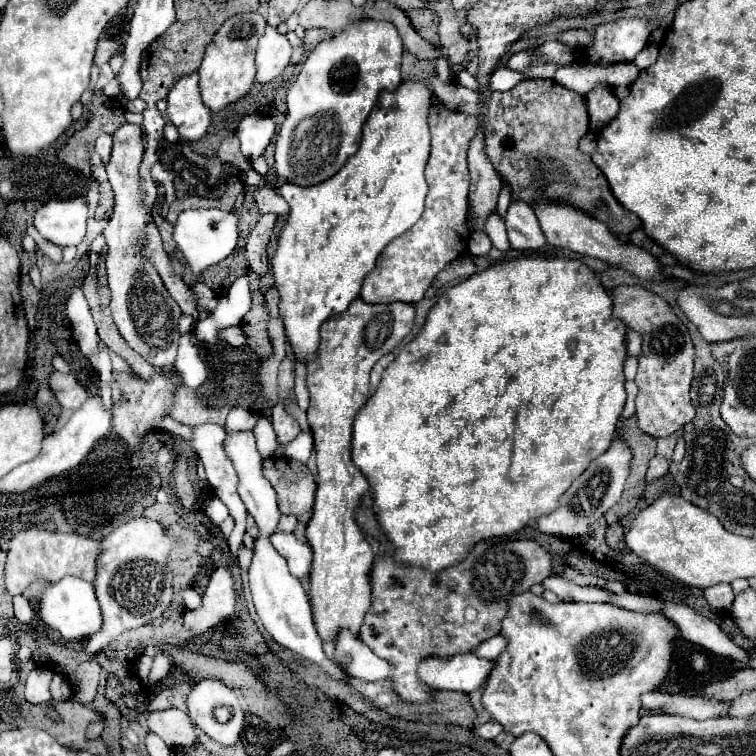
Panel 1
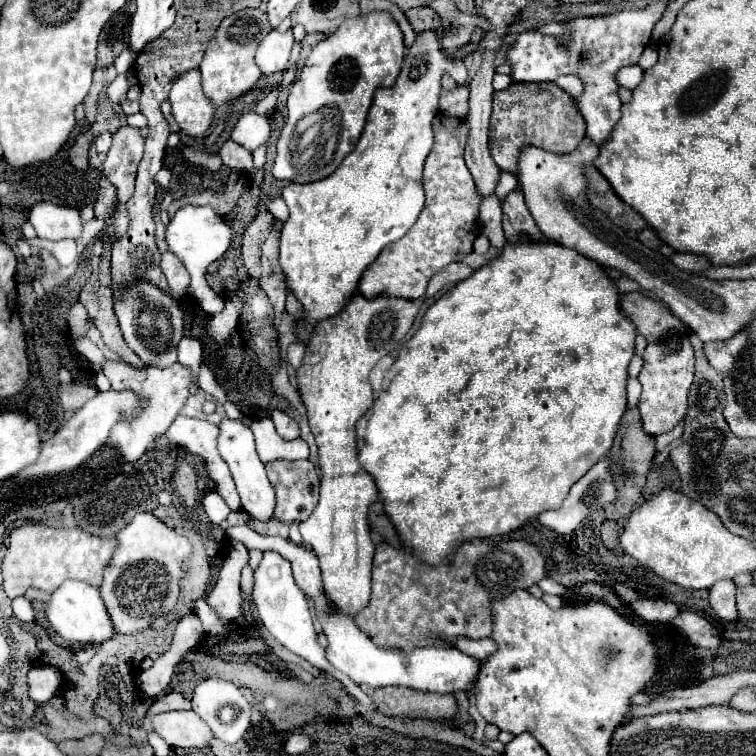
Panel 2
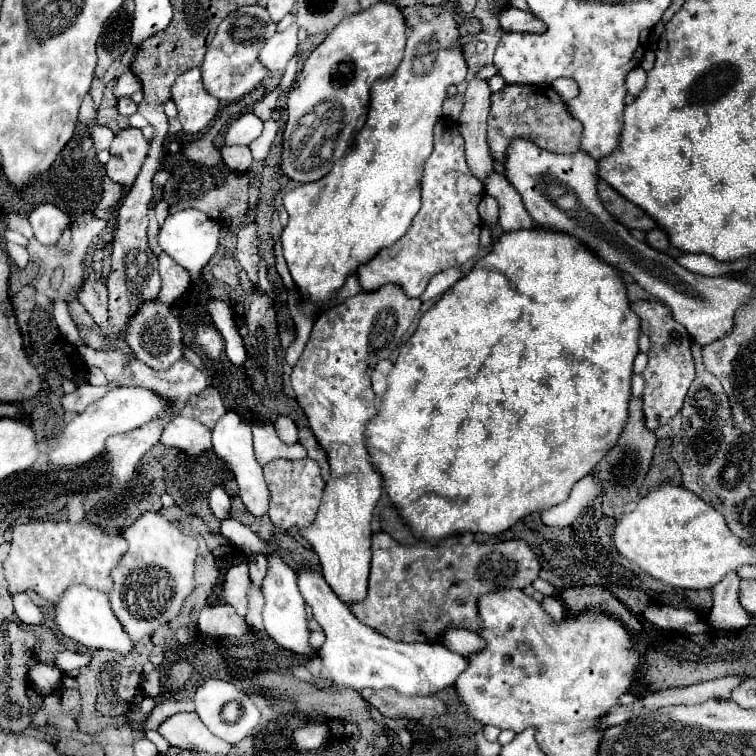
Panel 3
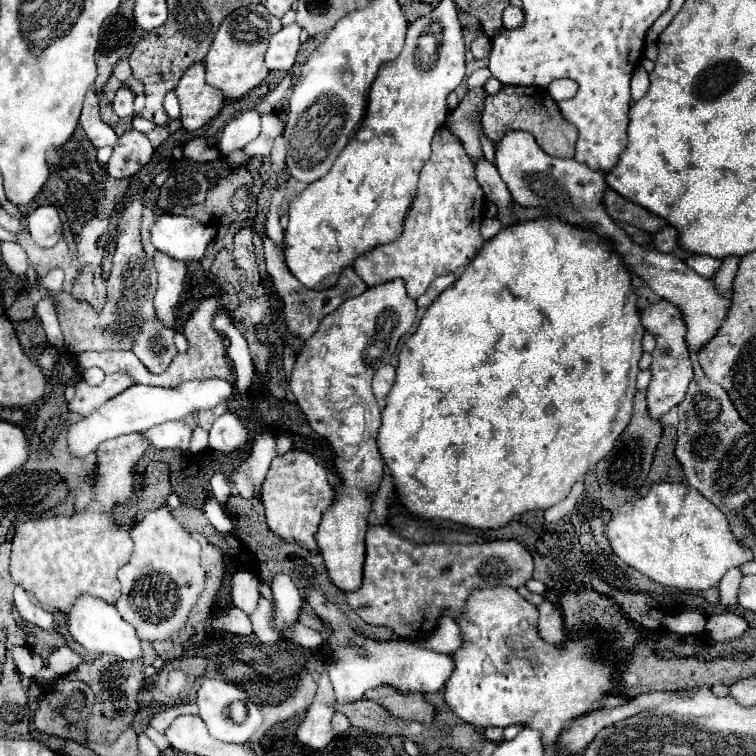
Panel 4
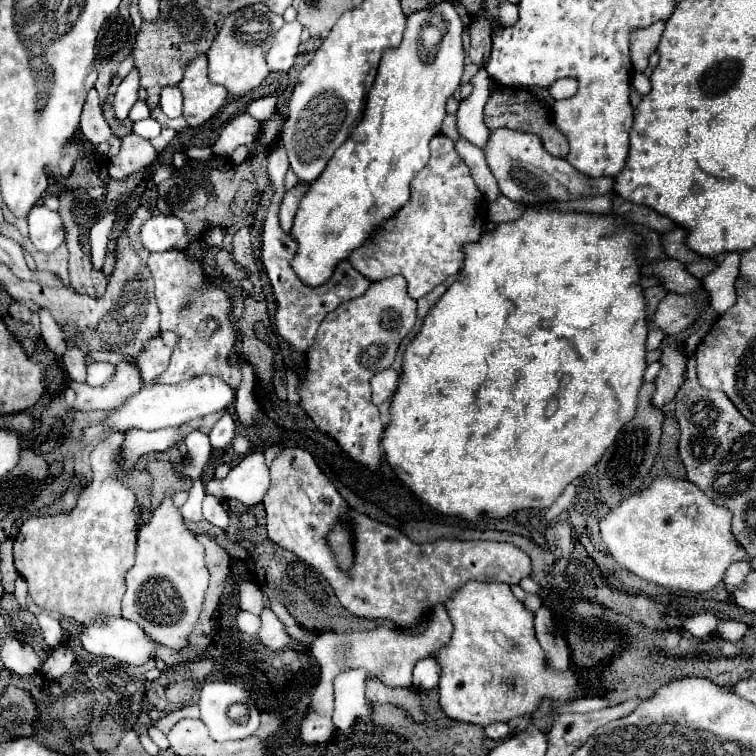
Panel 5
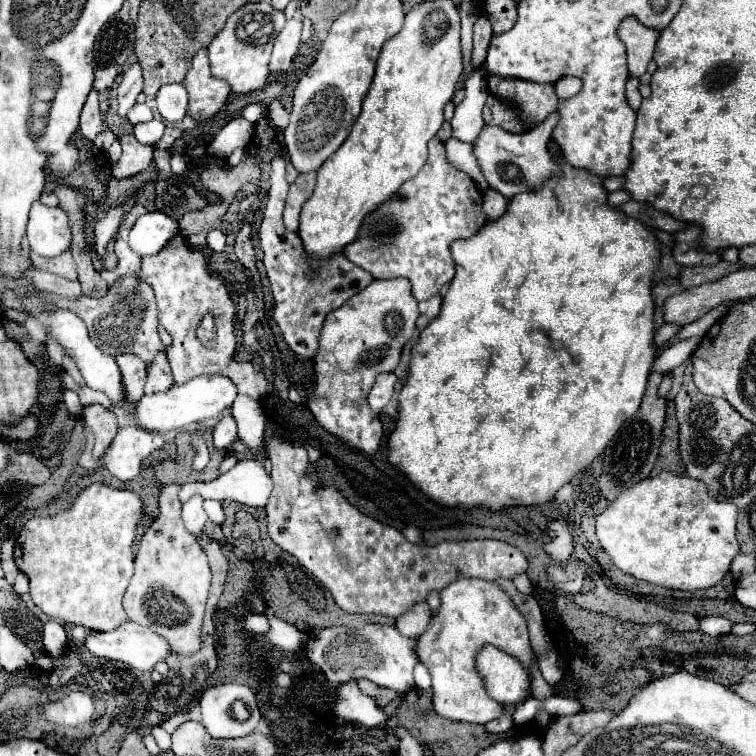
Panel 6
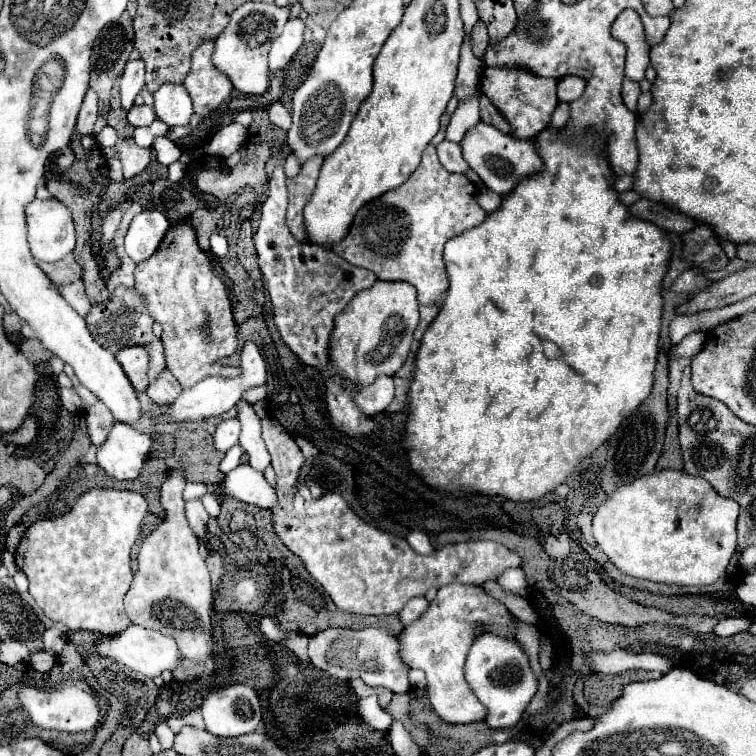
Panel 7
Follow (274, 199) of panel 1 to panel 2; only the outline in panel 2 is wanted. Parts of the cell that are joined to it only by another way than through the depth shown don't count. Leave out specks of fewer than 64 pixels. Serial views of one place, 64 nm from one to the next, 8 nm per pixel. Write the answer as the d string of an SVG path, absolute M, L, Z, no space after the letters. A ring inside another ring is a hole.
M282 198L272 200L272 202L268 204L268 210L270 210L270 214L272 214L276 220L280 220L280 222L286 222L286 220L288 220L288 208L286 208L286 204L284 204Z

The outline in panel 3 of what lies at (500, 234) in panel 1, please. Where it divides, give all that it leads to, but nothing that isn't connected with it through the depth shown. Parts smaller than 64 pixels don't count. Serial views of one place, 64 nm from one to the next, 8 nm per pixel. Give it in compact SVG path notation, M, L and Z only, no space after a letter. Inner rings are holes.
M486 196L480 202L480 216L482 216L484 224L492 224L494 226L492 234L496 238L496 234L498 234L498 202L492 196Z

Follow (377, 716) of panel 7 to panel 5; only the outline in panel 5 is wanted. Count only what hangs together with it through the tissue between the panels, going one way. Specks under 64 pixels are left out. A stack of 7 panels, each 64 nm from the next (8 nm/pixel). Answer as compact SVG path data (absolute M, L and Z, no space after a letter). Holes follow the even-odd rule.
M348 670L336 678L332 722L338 730L346 730L354 722L372 722L372 709L365 696L368 678L370 676L364 670Z

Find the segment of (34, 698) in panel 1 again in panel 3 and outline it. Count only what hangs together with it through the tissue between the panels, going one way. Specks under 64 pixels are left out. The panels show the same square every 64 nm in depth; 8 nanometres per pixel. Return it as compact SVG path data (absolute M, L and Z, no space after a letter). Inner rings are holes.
M38 664L28 672L28 680L40 696L46 696L62 684L62 672L52 664Z

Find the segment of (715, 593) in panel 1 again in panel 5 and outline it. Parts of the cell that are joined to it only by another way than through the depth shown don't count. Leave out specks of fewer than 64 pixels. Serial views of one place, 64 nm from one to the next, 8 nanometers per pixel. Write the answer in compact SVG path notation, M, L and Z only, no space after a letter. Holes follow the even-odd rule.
M738 560L738 562L734 562L734 564L728 568L726 576L724 576L724 582L726 582L728 592L734 592L736 586L740 584L740 580L744 580L744 576L748 576L750 572L752 572L750 560ZM722 620L722 624L718 626L718 630L714 632L714 636L724 638L724 640L740 640L744 634L748 632L748 626L744 622L734 622L734 620Z

